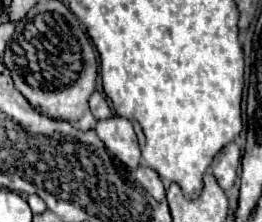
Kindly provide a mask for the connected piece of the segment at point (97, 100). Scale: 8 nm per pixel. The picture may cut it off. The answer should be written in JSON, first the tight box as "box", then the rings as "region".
{"box":[90,91,112,119],"region":[[[94,91],[92,97],[90,97],[90,109],[92,109],[92,115],[94,115],[96,119],[106,119],[106,117],[112,115],[112,109],[110,109],[108,101],[106,101],[104,95],[98,93],[98,91]]]}

